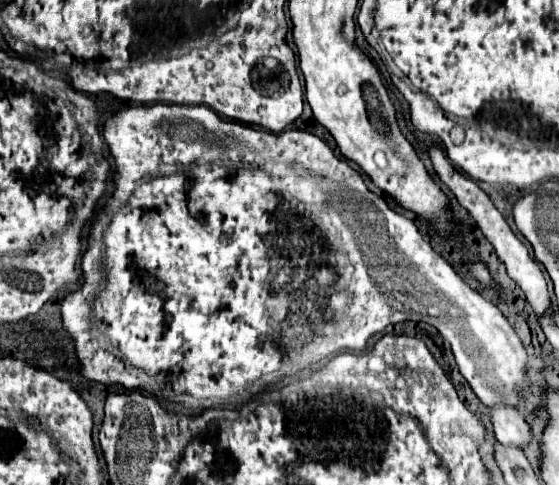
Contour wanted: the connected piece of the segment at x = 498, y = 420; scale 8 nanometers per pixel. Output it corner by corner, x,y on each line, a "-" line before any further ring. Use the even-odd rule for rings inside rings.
502,406
502,408
490,408
492,412
492,424
494,424
494,434
496,440
504,446
518,446
518,448
526,448
532,442
532,430
528,424
524,424
524,420
520,418
518,412
514,412
514,408
510,406

